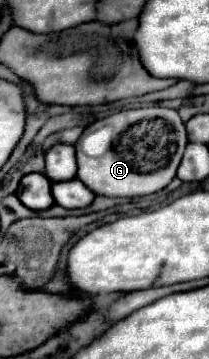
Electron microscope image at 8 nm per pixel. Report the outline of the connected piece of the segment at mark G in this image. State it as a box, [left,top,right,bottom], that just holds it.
[77,109,189,197]

